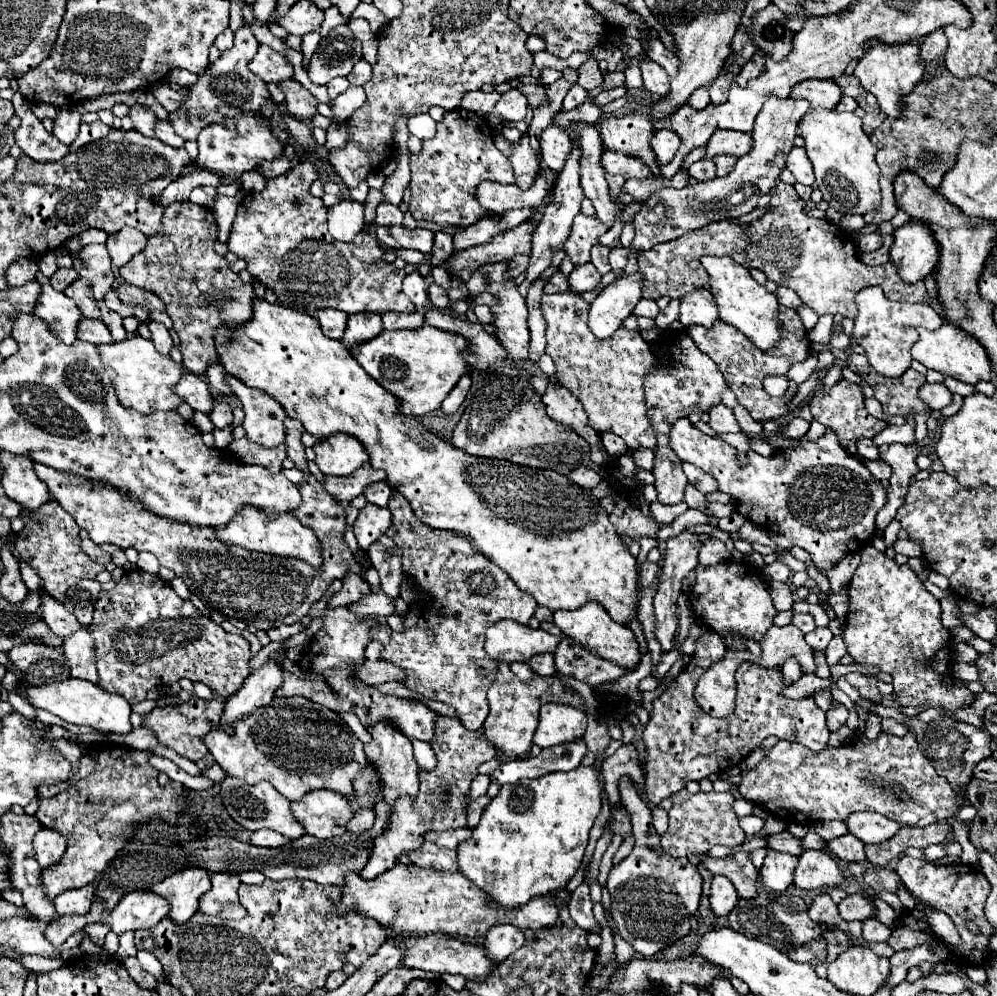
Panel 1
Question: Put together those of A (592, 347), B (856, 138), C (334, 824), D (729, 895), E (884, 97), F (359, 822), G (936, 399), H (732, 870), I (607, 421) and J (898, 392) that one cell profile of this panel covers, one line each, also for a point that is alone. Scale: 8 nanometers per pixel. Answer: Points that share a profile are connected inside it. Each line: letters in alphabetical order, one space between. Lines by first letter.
A I
B
C
D
E
F
G
H
J

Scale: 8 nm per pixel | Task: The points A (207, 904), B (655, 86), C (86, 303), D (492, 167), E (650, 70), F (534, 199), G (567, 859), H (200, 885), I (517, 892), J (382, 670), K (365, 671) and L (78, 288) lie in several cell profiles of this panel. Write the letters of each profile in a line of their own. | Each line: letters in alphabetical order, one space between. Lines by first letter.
A
B E
C L
D
F
G I
H
J K

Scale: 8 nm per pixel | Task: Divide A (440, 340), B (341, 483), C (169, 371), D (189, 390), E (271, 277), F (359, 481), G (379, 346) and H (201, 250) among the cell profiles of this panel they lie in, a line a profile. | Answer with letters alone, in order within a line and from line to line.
A G
B F
C
D
E
H

